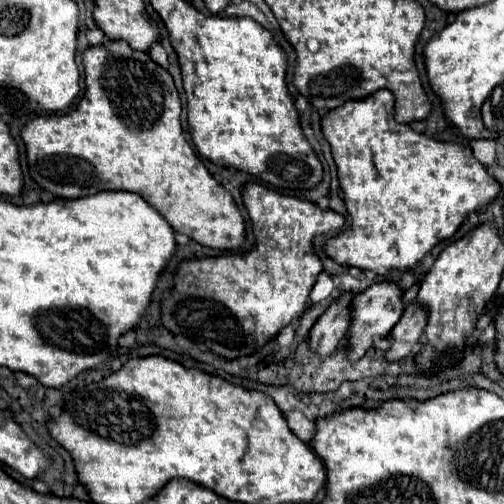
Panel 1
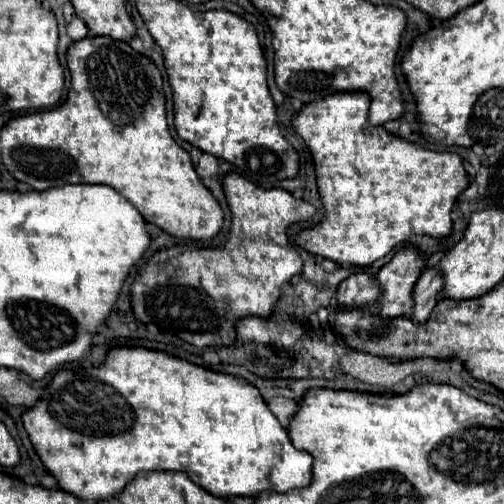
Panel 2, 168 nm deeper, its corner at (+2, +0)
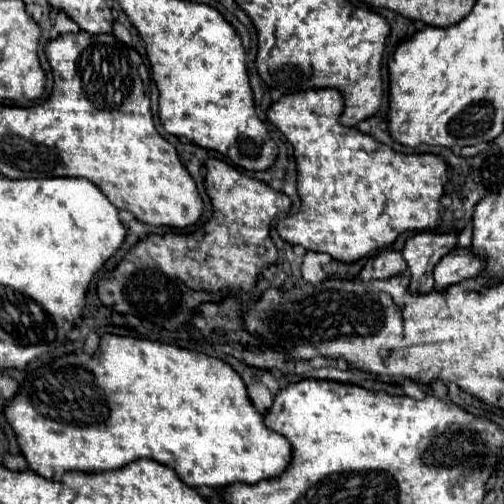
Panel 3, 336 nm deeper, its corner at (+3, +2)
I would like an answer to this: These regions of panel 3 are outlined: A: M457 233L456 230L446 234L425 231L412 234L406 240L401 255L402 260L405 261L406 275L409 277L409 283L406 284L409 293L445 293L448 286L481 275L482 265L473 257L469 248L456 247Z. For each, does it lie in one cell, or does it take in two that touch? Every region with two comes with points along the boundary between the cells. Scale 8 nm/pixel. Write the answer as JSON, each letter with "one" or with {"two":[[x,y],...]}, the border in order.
{"A":{"two":[[455,247],[448,251],[432,268],[432,289],[434,291]]}}

